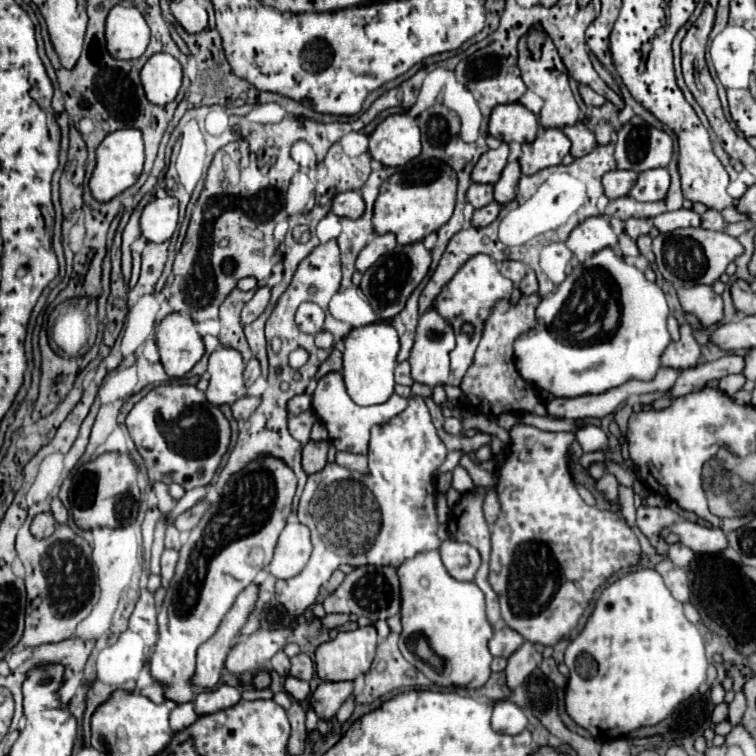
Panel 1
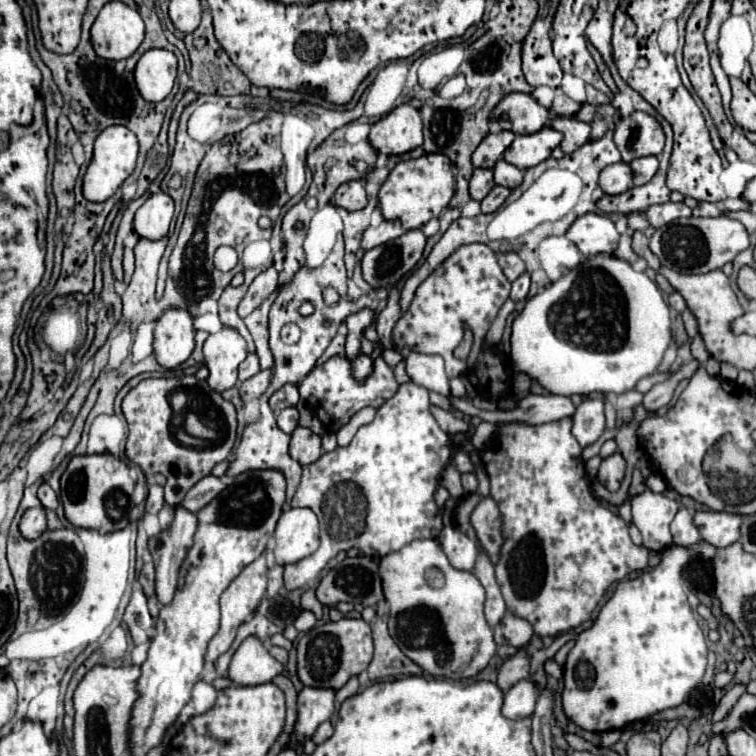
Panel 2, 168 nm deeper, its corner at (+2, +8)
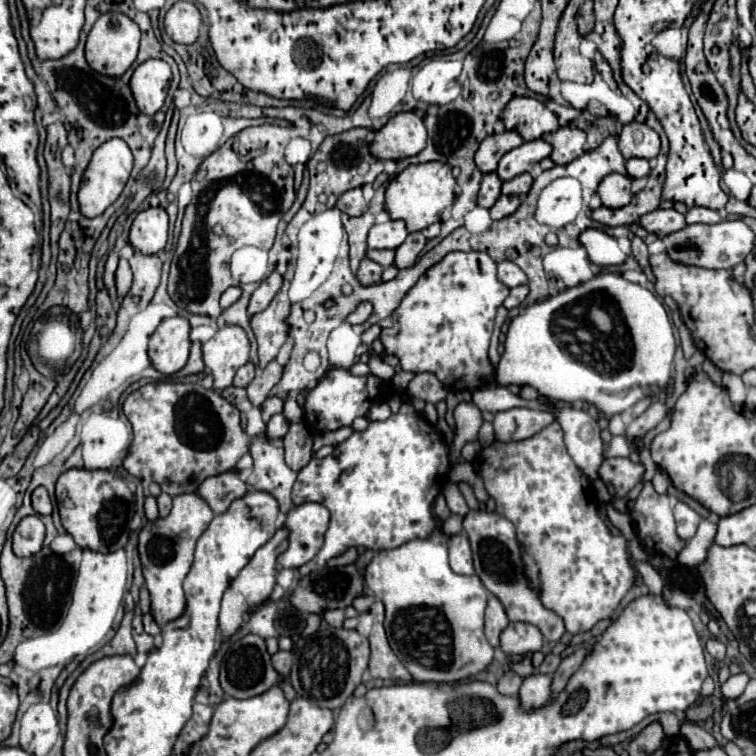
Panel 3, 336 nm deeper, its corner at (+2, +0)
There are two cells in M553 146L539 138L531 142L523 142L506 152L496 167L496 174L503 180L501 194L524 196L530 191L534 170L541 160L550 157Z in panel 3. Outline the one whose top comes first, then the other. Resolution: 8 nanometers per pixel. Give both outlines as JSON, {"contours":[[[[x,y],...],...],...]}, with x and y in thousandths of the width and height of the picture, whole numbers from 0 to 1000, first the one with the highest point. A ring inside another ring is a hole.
{"contours":[[[[717,183],[694,187],[664,206],[655,228],[665,239],[677,238],[687,230],[704,229],[704,220],[709,222],[716,212],[728,208],[730,198],[731,193]]],[[[694,229],[687,230],[677,235],[677,238],[668,238],[664,241],[663,257],[693,259],[701,253],[704,247],[706,230]]]]}

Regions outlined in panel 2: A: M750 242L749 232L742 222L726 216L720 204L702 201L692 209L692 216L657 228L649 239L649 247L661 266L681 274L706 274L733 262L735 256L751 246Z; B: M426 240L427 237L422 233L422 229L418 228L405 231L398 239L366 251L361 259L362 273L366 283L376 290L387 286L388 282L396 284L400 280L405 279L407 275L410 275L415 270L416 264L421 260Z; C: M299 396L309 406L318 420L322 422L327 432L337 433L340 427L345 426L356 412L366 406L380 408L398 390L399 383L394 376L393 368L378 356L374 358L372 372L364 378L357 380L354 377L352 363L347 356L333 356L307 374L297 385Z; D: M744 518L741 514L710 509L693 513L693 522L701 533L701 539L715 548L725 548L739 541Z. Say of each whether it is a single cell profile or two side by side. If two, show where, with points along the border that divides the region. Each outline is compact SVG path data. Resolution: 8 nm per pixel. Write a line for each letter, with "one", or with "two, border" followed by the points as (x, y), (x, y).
A: two, border (723, 211), (717, 216), (692, 216)
B: one
C: one
D: one

